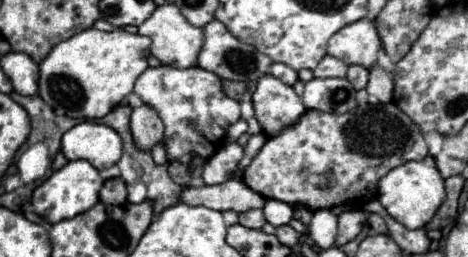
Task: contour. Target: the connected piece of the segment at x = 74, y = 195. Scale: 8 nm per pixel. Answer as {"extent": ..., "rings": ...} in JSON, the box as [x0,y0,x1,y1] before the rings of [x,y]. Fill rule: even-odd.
{"extent":[32,160,104,224],"rings":[[[74,160],[68,162],[64,168],[56,170],[46,182],[42,182],[34,194],[32,194],[32,206],[38,216],[42,216],[46,222],[56,224],[66,218],[74,218],[86,210],[90,210],[98,202],[98,192],[102,188],[104,180],[100,178],[98,170],[90,166],[86,160]]]}

